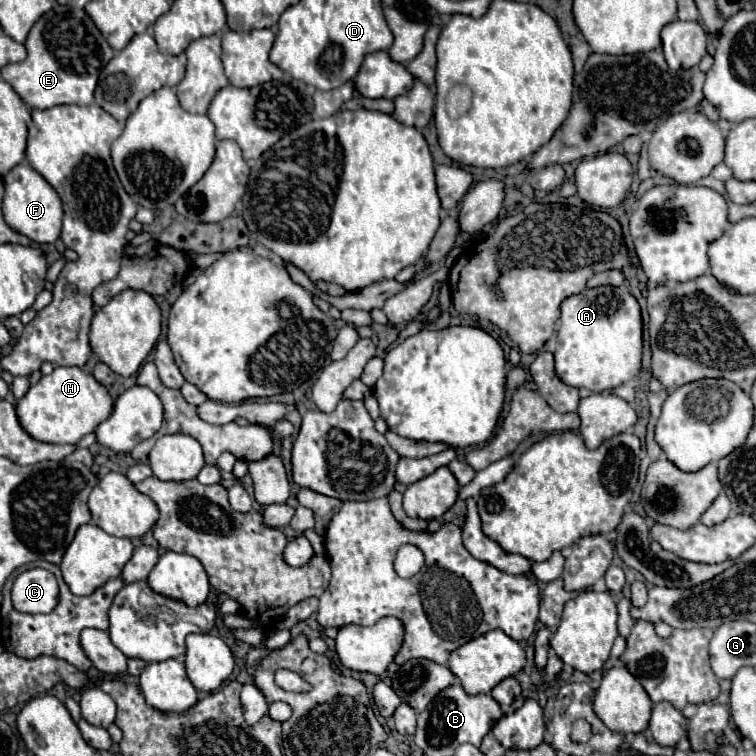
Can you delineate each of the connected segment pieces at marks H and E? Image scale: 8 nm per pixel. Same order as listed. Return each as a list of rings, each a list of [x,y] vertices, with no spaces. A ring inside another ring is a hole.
[[[56,366],[52,374],[42,376],[26,396],[16,404],[16,414],[22,428],[40,442],[76,444],[82,436],[96,430],[112,412],[114,400],[108,390],[94,380],[92,374],[76,366]]]
[[[60,4],[32,26],[24,46],[28,50],[28,58],[6,64],[2,68],[2,78],[30,108],[38,110],[58,104],[92,104],[98,74],[114,56],[112,48],[82,8],[66,8]]]

